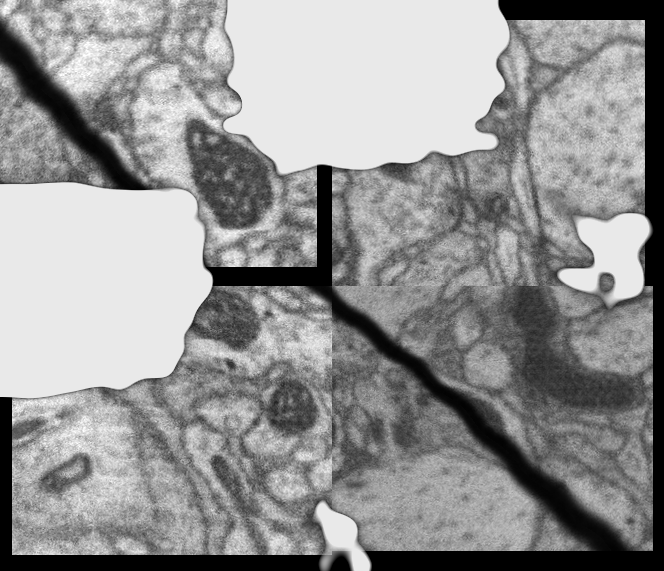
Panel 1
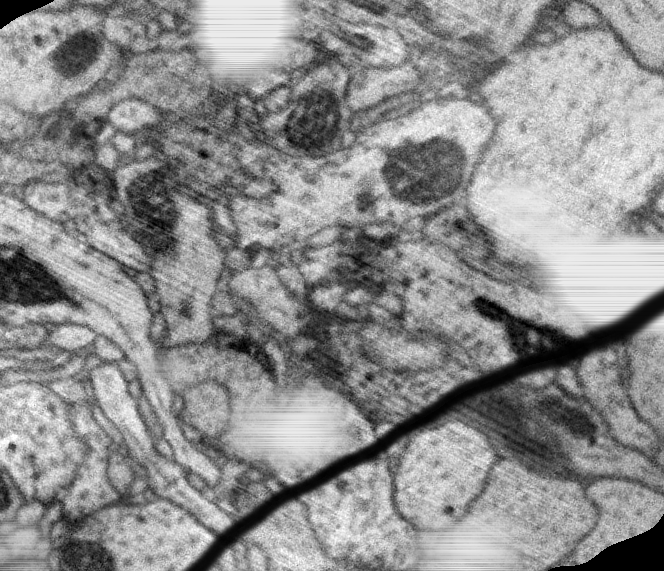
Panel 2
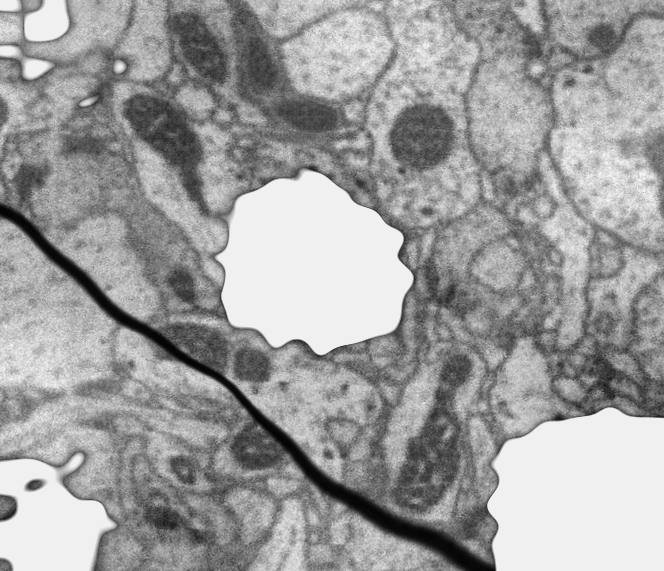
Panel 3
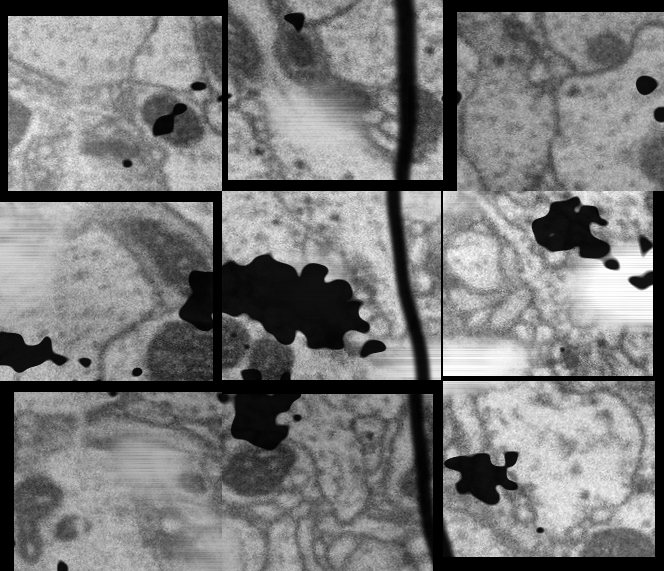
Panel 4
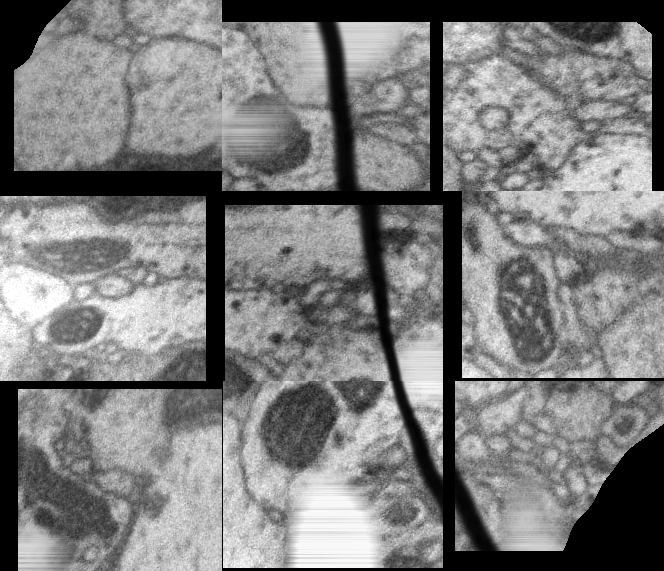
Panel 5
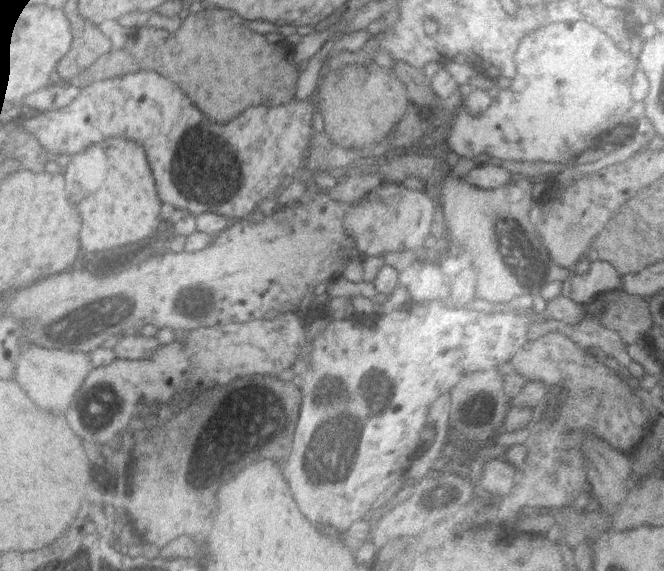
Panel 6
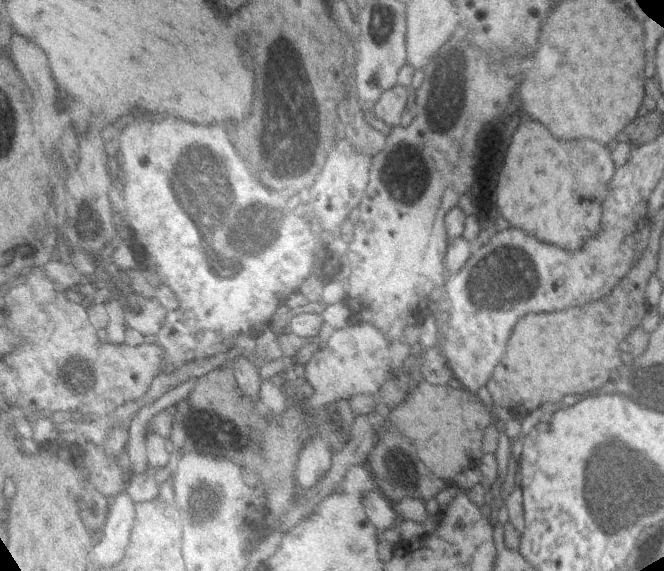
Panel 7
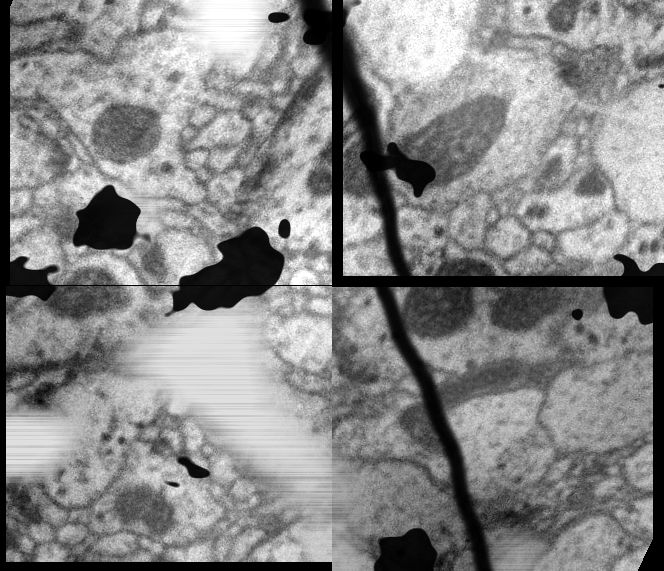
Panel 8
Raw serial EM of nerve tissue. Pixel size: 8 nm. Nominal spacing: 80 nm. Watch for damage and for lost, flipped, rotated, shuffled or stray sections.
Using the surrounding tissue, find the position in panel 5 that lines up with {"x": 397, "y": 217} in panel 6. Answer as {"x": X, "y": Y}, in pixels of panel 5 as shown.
{"x": 399, "y": 258}

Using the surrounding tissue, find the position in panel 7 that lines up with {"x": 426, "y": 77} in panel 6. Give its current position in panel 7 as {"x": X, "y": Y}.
{"x": 431, "y": 495}

